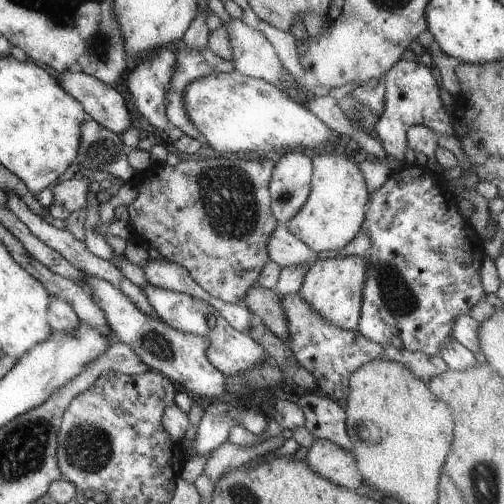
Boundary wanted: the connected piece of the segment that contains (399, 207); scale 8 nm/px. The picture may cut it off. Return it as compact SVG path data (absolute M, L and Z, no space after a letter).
M405 164L402 168L392 171L382 188L376 193L372 193L371 200L367 204L365 219L361 226L361 228L365 228L369 232L372 245L366 257L369 273L366 286L362 291L361 317L357 324L360 334L378 344L394 345L397 349L420 351L430 358L431 356L439 355L439 350L442 345L445 345L446 341L454 339L450 331L455 318L461 314L469 314L470 308L476 302L486 300L486 292L483 290L480 276L482 259L485 257L484 242L470 226L471 221L467 220L460 212L456 200L457 197L452 194L442 174L435 174L428 170L427 167L417 164Z

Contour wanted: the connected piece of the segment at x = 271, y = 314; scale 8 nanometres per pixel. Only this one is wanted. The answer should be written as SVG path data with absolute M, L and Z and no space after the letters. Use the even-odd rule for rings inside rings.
M256 282L246 291L244 301L276 336L282 340L289 339L289 328L281 298L272 289L262 287Z

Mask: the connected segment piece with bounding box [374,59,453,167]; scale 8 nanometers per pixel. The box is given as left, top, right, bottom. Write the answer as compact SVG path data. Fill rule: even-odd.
M400 59L385 74L384 82L386 82L384 110L374 130L389 159L388 166L394 167L397 163L406 163L404 154L410 128L426 125L442 136L453 135L450 115L445 111L442 102L444 91L436 69L423 62Z

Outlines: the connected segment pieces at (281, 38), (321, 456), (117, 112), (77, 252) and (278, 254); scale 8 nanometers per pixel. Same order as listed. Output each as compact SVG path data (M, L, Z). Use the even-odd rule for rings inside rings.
M260 20L255 27L257 31L262 32L266 39L274 45L274 49L280 60L282 60L282 64L284 64L284 67L288 69L294 79L297 82L301 80L302 76L305 75L305 70L300 66L295 36L290 31L278 30L278 28L264 20Z
M317 438L309 448L306 460L314 472L344 488L358 490L364 484L361 476L358 476L359 470L353 453L345 451L334 441Z
M81 72L60 73L58 82L86 111L89 118L122 135L131 126L128 108L120 92L101 80Z
M8 193L7 196L7 209L11 210L24 224L30 229L30 232L37 236L46 246L53 248L56 252L59 252L74 268L79 271L86 272L86 274L91 274L98 276L101 279L107 280L110 284L117 286L124 296L128 300L134 302L135 306L140 308L144 314L148 316L158 318L156 311L150 303L148 298L144 294L144 291L136 284L133 283L129 278L123 275L123 272L118 270L112 262L109 260L104 260L92 253L84 241L77 240L74 236L66 229L57 229L55 226L48 224L40 215L37 215L27 204L20 198L16 193Z
M278 225L274 229L267 249L270 260L282 268L290 265L297 267L308 265L310 268L311 264L319 259L318 252L292 234L286 225Z

